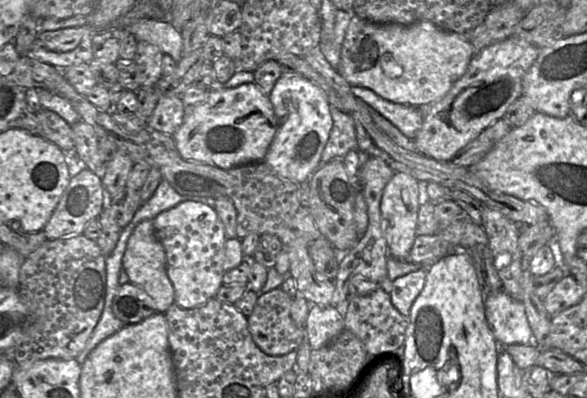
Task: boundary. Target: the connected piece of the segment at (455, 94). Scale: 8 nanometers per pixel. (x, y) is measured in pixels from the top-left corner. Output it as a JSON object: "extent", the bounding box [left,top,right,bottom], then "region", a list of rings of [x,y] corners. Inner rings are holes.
{"extent":[414,36,540,161],"region":[[[513,36],[475,52],[465,74],[453,84],[444,97],[431,106],[419,106],[423,109],[423,123],[414,138],[416,150],[438,161],[450,161],[461,148],[484,129],[501,119],[508,107],[522,95],[523,78],[537,59],[539,52],[540,49],[537,47]]]}

